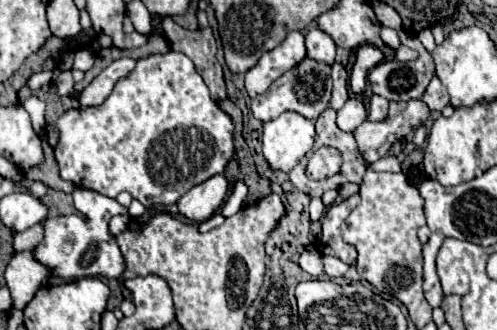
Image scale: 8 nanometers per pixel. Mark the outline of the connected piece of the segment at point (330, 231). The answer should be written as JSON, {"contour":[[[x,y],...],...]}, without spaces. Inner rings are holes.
{"contour":[[[354,194],[340,204],[332,204],[330,210],[322,218],[322,246],[320,252],[326,256],[336,256],[348,264],[356,262],[356,248],[352,244],[344,244],[342,240],[342,224],[348,214],[360,204],[360,196]]]}

